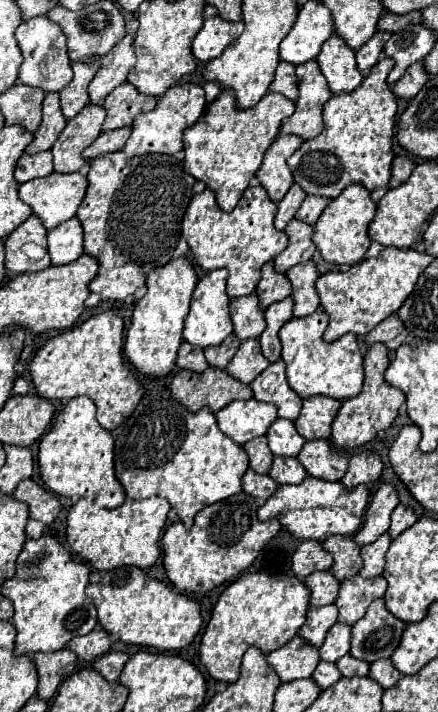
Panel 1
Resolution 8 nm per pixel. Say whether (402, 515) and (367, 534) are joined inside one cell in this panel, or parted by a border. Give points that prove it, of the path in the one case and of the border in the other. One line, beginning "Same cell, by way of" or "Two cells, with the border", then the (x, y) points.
Two cells, with the border (388, 532), (391, 523), (391, 514), (400, 503)

